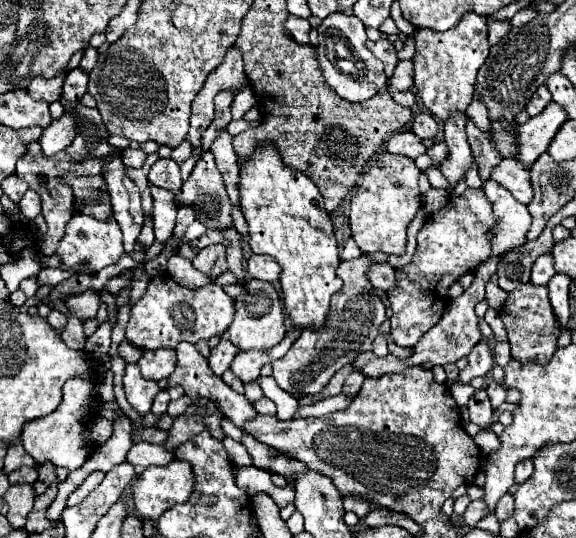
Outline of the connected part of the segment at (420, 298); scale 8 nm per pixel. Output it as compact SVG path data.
M468 188L454 204L428 216L418 232L418 246L408 266L396 270L396 290L388 292L392 308L392 340L398 346L416 344L444 314L448 306L448 286L460 276L472 272L478 262L490 256L488 232L496 224L492 204L488 204L482 190Z

